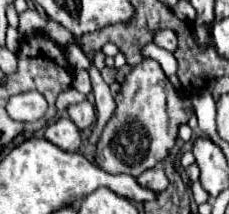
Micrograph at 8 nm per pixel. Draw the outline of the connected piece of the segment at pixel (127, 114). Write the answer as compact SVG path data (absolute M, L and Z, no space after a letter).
M145 60L141 66L131 68L115 96L115 104L117 108L97 140L95 164L105 172L129 174L133 178L167 156L167 152L175 146L179 126L187 124L195 114L193 104L177 94L155 60Z

